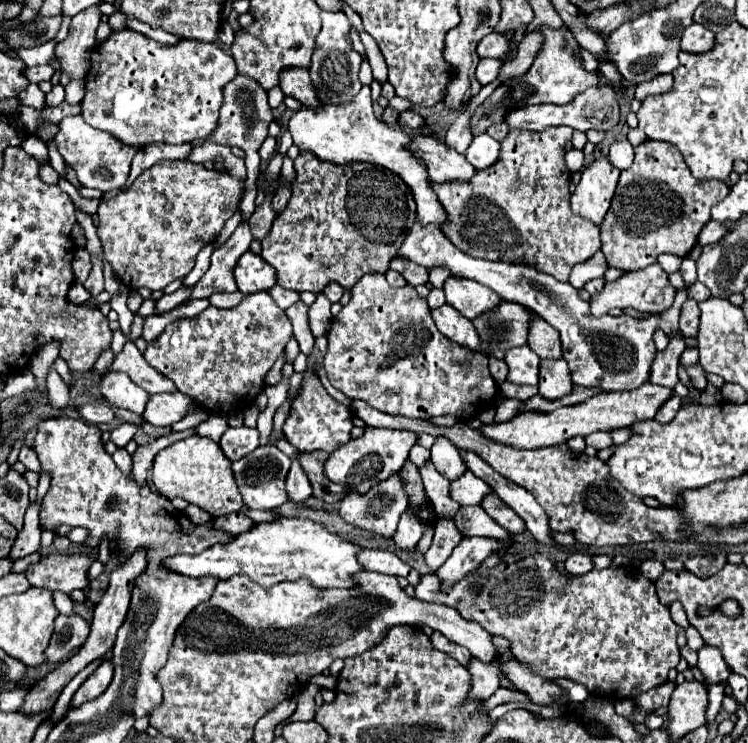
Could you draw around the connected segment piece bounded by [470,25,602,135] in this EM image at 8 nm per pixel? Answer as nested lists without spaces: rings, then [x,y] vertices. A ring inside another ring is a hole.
[[[562,25],[560,29],[554,29],[554,27],[540,27],[542,31],[542,37],[544,37],[544,43],[542,43],[542,49],[538,51],[532,67],[528,69],[526,75],[518,77],[518,79],[512,79],[510,83],[502,83],[478,109],[476,113],[472,115],[472,131],[474,135],[480,135],[484,133],[486,125],[492,125],[492,123],[500,123],[502,121],[502,115],[510,109],[510,107],[522,107],[522,105],[538,105],[538,103],[564,103],[564,93],[562,91],[570,91],[572,95],[568,99],[574,99],[576,95],[580,95],[582,91],[586,91],[588,87],[598,87],[600,81],[602,81],[602,73],[600,71],[586,71],[584,69],[584,61],[580,57],[580,43],[574,39],[572,31]]]

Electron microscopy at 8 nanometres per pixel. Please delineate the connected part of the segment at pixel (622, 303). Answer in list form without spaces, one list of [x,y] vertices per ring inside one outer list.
[[[654,263],[654,265],[646,267],[646,269],[622,273],[620,279],[612,281],[612,283],[606,283],[600,293],[592,295],[588,303],[590,303],[592,315],[596,315],[596,317],[606,315],[606,313],[608,313],[610,309],[614,309],[614,307],[622,307],[622,309],[632,307],[632,309],[642,311],[642,313],[662,313],[662,311],[666,311],[668,307],[672,307],[674,295],[676,295],[676,289],[670,285],[668,275],[664,273],[664,269],[662,269],[658,263]]]

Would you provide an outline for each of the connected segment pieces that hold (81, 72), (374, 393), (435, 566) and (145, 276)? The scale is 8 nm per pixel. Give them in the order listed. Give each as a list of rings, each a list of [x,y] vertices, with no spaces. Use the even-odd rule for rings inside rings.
[[[89,7],[72,18],[68,37],[56,45],[60,71],[70,79],[84,79],[90,69],[90,51],[96,45],[96,27],[100,23],[98,7]]]
[[[374,273],[374,275],[364,275],[362,279],[358,279],[358,283],[350,289],[350,295],[352,295],[350,303],[340,309],[340,313],[334,317],[332,327],[330,327],[330,331],[326,335],[328,337],[328,353],[326,353],[326,359],[324,359],[324,369],[328,373],[330,383],[338,391],[342,391],[346,397],[362,399],[370,407],[374,407],[374,409],[378,409],[382,413],[388,413],[388,415],[406,415],[406,417],[412,417],[412,419],[430,419],[430,417],[436,417],[436,415],[452,415],[458,421],[472,421],[474,417],[478,417],[478,413],[474,413],[474,411],[484,409],[484,407],[488,407],[490,403],[496,401],[498,385],[488,373],[488,357],[480,355],[480,351],[472,351],[472,349],[468,349],[464,345],[458,345],[458,343],[450,341],[448,337],[444,337],[436,329],[436,325],[434,325],[434,321],[430,317],[430,307],[428,307],[426,299],[422,299],[414,291],[414,287],[410,287],[410,285],[406,285],[406,287],[390,287],[382,273]]]
[[[452,519],[436,521],[434,531],[436,531],[434,541],[424,555],[426,565],[430,567],[430,573],[436,573],[444,565],[444,561],[450,557],[452,549],[462,541],[462,533],[458,531],[458,527],[454,525]]]
[[[162,159],[146,169],[126,193],[118,193],[116,197],[100,203],[98,237],[102,241],[104,257],[128,289],[164,289],[174,279],[188,275],[188,271],[196,263],[198,251],[210,239],[214,239],[214,235],[218,235],[224,223],[234,215],[240,203],[240,195],[242,183],[228,173],[206,169],[202,163],[192,163],[184,159]]]

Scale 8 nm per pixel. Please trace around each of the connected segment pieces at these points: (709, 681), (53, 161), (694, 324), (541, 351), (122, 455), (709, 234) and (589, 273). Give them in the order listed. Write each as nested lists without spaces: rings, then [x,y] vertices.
[[[704,645],[698,651],[698,669],[704,675],[704,683],[702,683],[704,687],[720,683],[730,675],[730,669],[726,667],[720,651],[716,647],[708,647],[708,645]]]
[[[50,139],[46,145],[48,145],[48,153],[50,153],[50,165],[52,165],[58,173],[66,175],[66,173],[64,173],[64,161],[62,161],[62,157],[58,155],[58,149],[56,149],[56,145],[54,145],[54,139]]]
[[[688,299],[682,305],[680,313],[680,331],[684,337],[696,337],[698,333],[698,321],[700,321],[700,309],[694,299]]]
[[[534,319],[528,333],[528,345],[542,359],[562,359],[560,335],[544,319]]]
[[[118,449],[118,451],[112,455],[112,459],[114,459],[114,463],[120,467],[120,471],[122,471],[126,477],[130,477],[130,473],[132,473],[132,457],[126,453],[126,449]]]
[[[710,221],[702,231],[700,231],[700,237],[698,237],[698,245],[704,247],[708,243],[718,243],[718,239],[724,237],[724,225],[720,221]]]
[[[598,251],[590,259],[574,265],[574,269],[570,273],[570,285],[576,287],[576,289],[580,289],[584,283],[588,283],[588,281],[592,281],[596,277],[602,277],[606,269],[608,269],[608,263],[606,263],[604,255]]]

